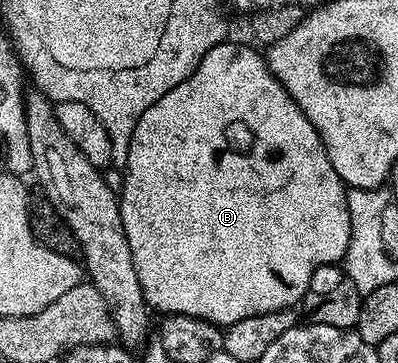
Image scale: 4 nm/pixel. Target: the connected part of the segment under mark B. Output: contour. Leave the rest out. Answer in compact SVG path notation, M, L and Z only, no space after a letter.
M232 39L223 45L206 51L202 63L174 91L166 91L158 103L154 103L138 119L134 135L128 148L128 162L122 166L124 190L118 193L122 227L130 243L130 255L134 259L134 271L138 271L138 283L142 283L144 298L157 314L194 315L210 323L227 327L238 323L238 319L250 319L250 315L266 315L270 311L291 309L304 300L304 292L310 287L314 271L323 265L343 262L346 247L350 243L350 211L348 210L348 189L334 171L326 155L326 147L314 131L314 123L306 119L302 107L278 83L270 71L267 60L260 57L248 45L235 45Z

